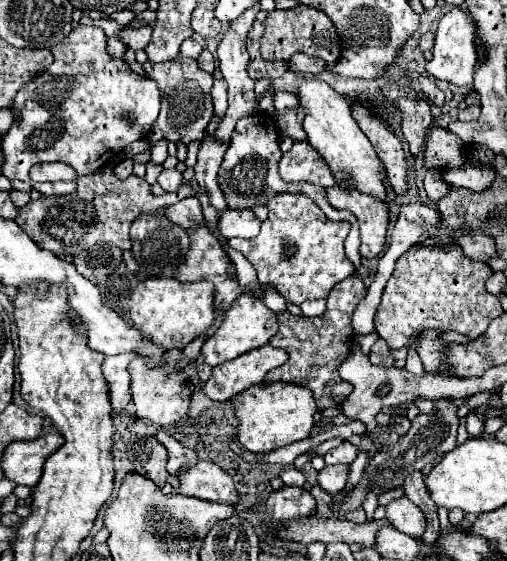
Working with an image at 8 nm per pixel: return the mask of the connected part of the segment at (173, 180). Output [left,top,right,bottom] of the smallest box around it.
[158,169,182,191]

